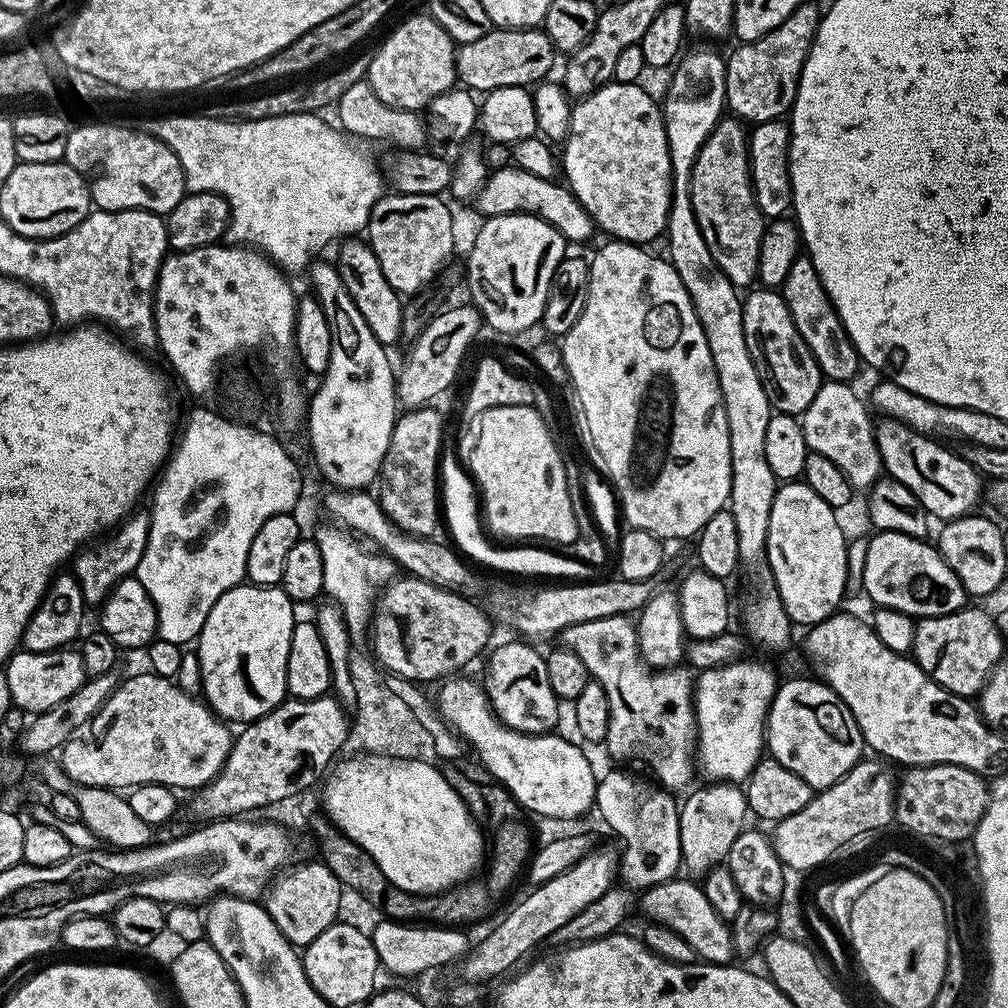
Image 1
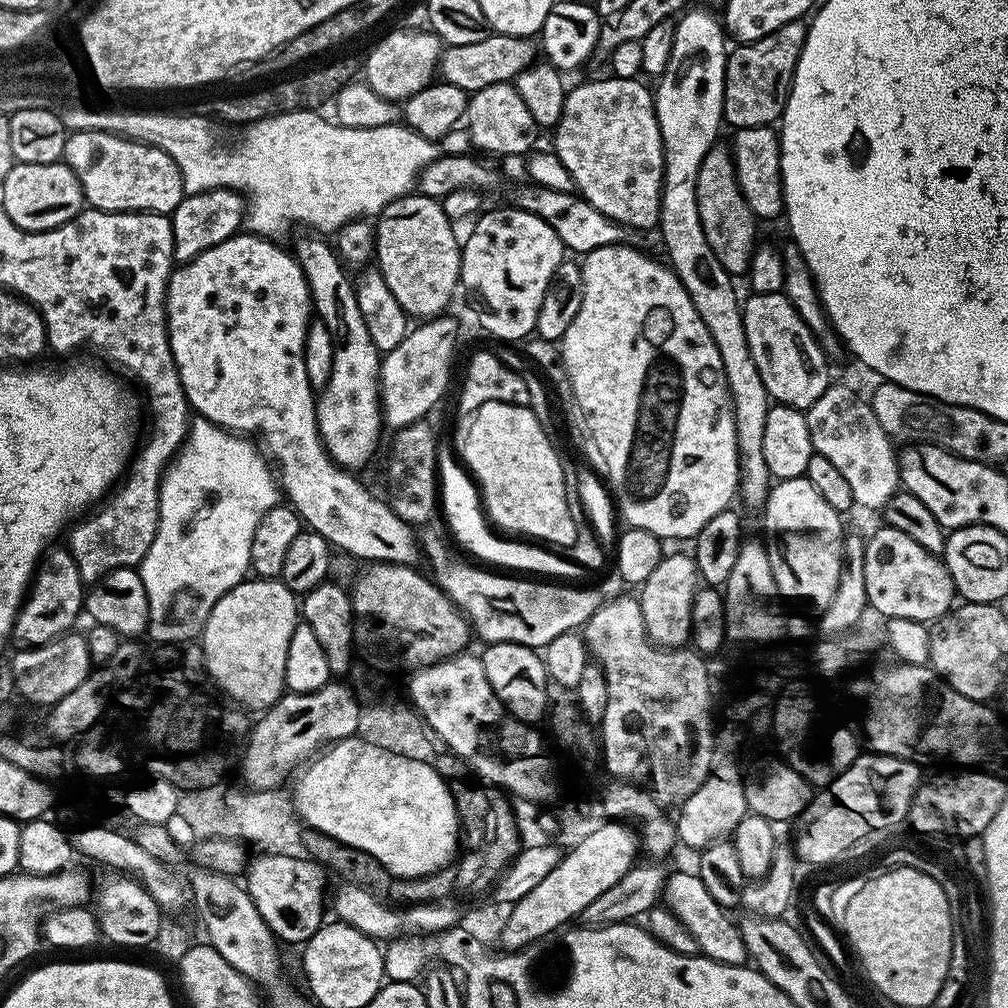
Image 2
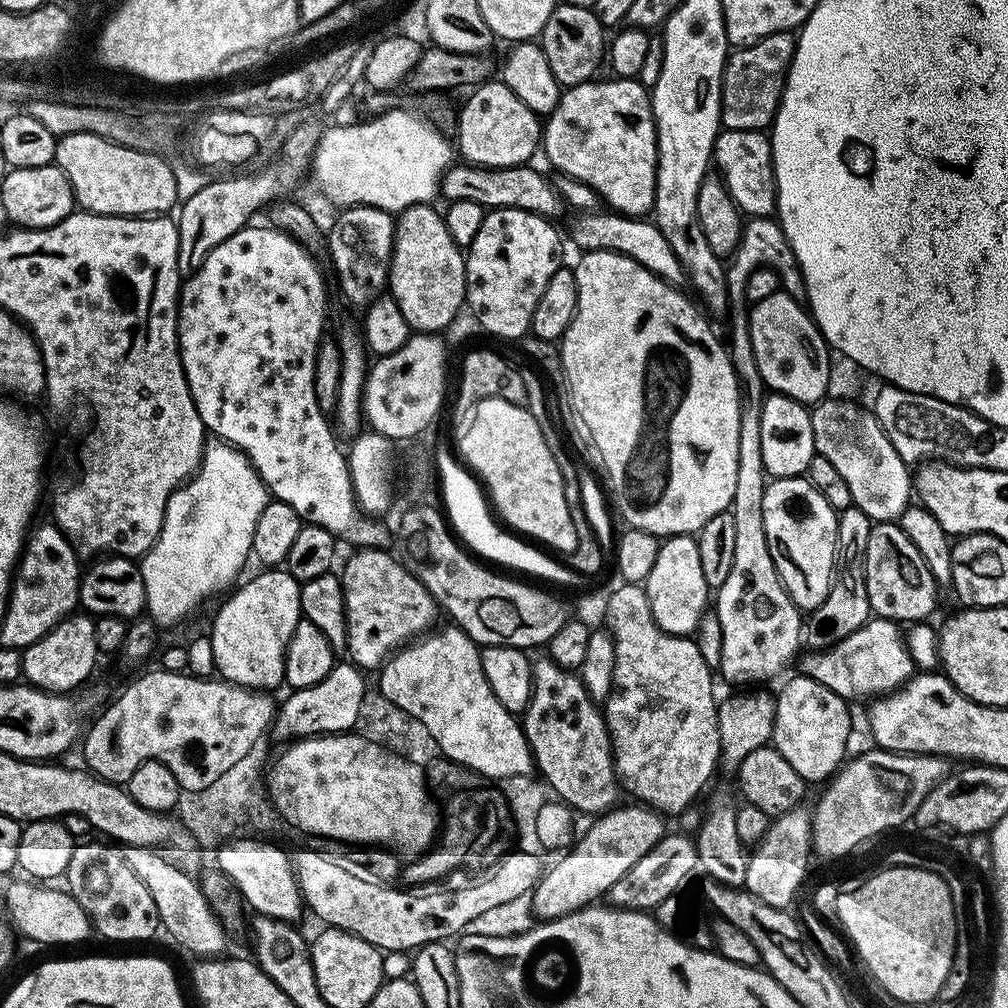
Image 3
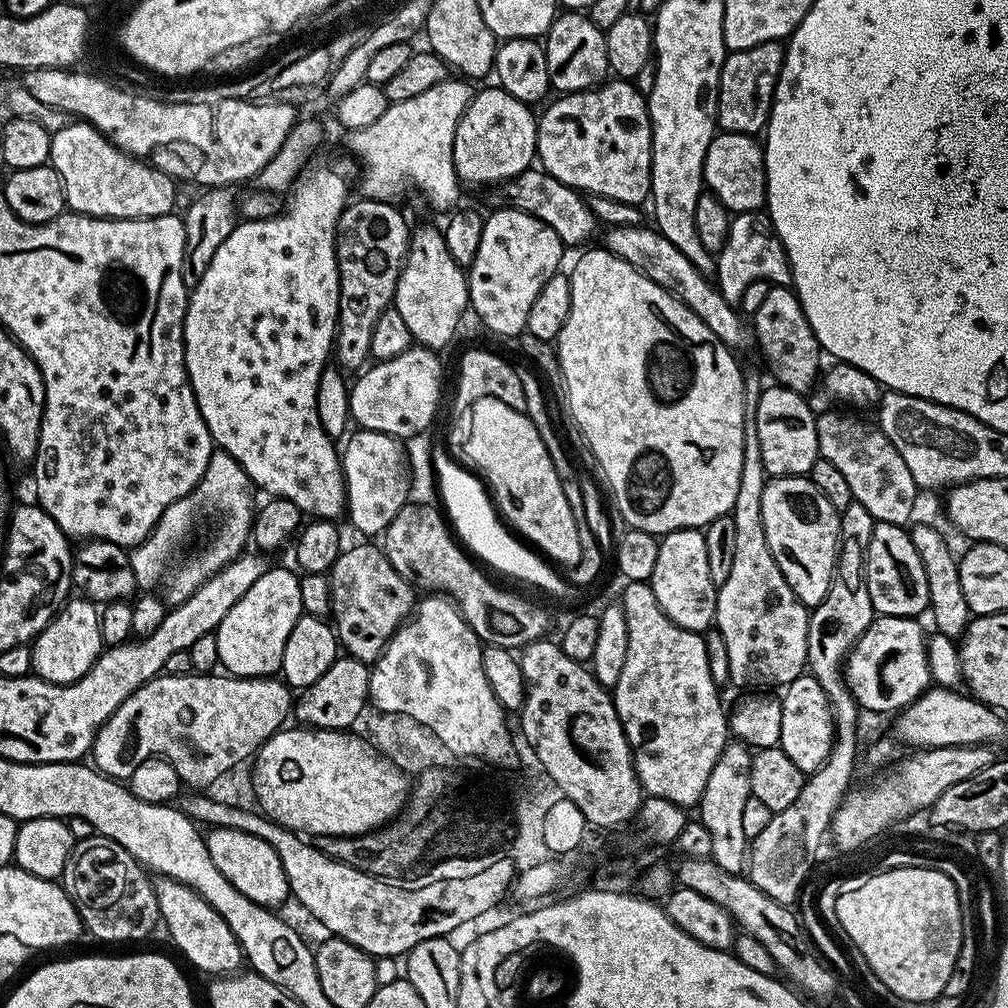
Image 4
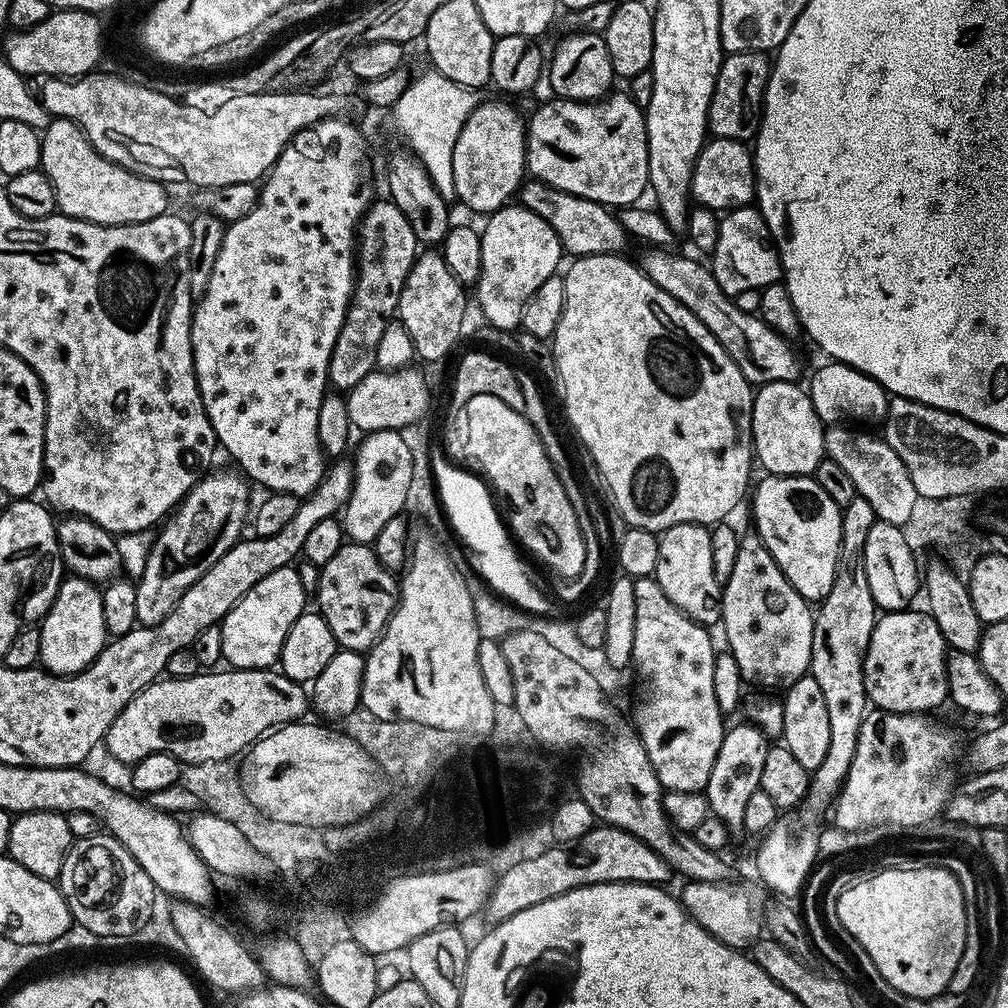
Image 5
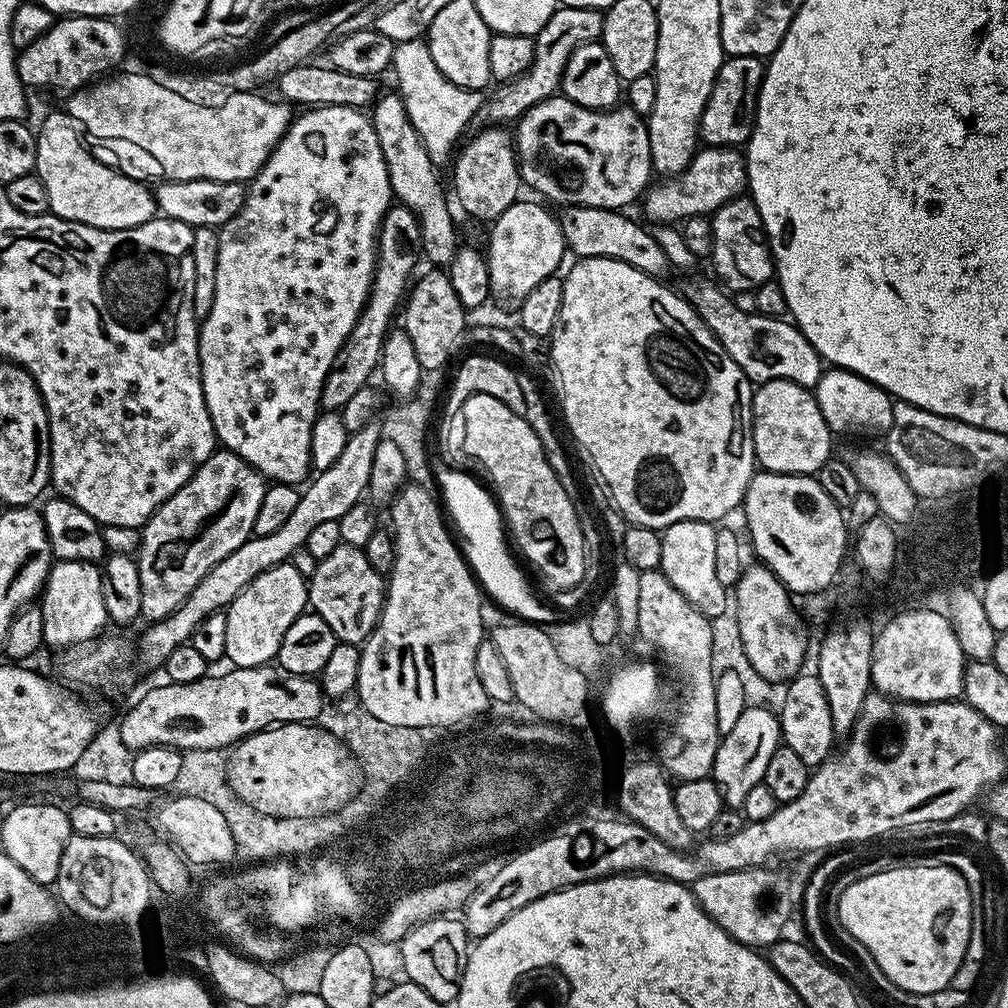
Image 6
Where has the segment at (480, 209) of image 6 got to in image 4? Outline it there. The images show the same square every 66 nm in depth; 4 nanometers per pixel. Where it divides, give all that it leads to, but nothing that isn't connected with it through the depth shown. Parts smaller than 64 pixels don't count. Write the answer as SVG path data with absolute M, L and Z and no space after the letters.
M499 86L484 88L464 108L454 134L456 179L468 184L495 186L522 174L536 160L537 117L533 109Z

